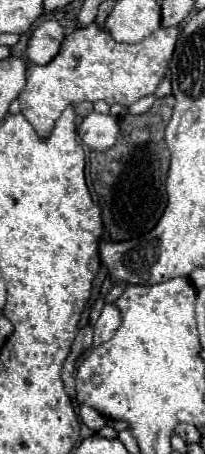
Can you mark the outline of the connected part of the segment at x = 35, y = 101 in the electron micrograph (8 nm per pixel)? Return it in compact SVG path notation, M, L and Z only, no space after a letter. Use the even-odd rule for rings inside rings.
M95 24L87 28L75 28L65 38L61 52L51 64L29 66L27 86L19 94L21 114L37 130L39 138L45 140L67 104L103 100L107 104L119 102L123 106L131 106L139 98L155 94L155 88L165 76L167 64L171 60L177 34L179 30L175 26L165 30L159 28L143 42L119 44L107 34L107 30L99 30Z

